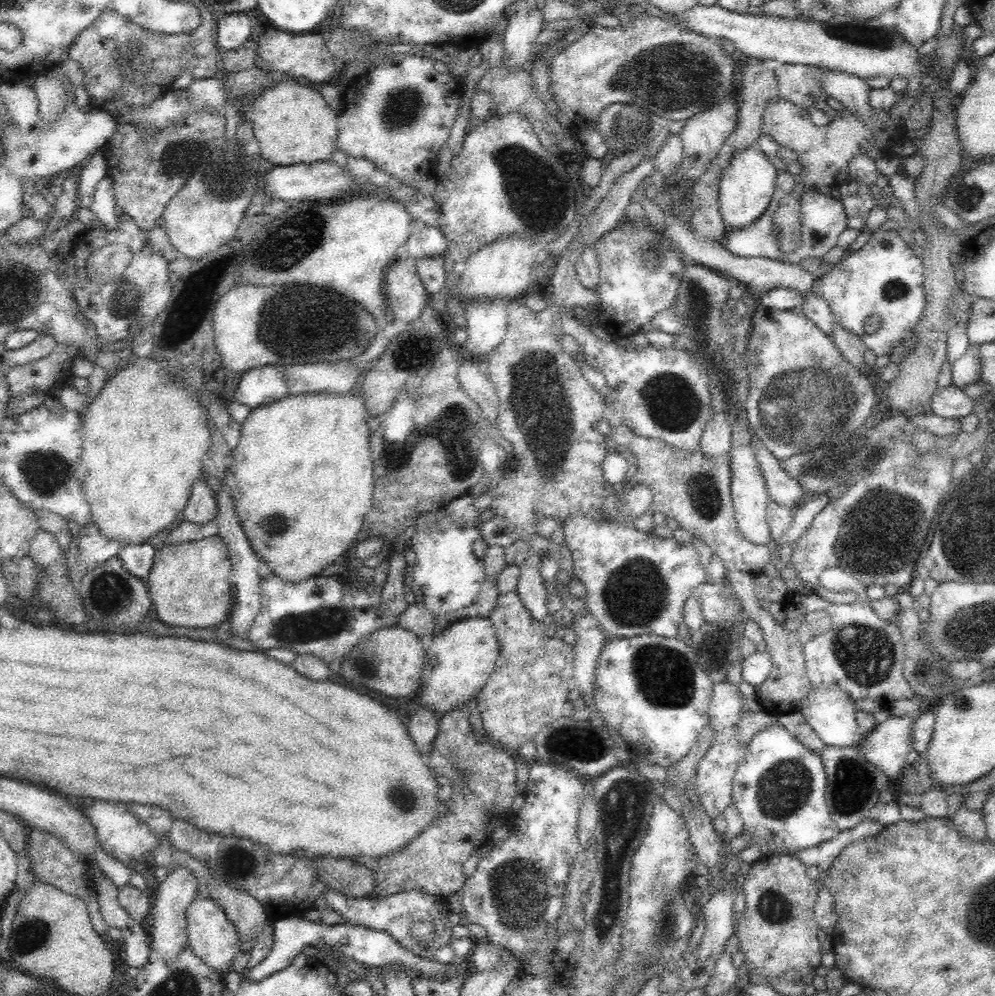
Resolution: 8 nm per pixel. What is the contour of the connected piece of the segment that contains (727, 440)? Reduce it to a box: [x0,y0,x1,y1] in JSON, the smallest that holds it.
[699,409,733,458]

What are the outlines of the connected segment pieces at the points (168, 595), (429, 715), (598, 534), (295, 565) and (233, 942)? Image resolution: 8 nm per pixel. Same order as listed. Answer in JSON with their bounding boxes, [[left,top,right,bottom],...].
[[145,535,233,628],[407,617,500,757],[562,484,708,641],[222,390,374,583],[186,896,241,974]]

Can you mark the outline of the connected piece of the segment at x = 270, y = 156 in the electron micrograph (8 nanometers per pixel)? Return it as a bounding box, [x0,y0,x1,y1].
[250,78,338,166]

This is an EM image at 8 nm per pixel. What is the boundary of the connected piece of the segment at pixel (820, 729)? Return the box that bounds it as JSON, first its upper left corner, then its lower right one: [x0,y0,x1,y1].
[800,689,856,748]

